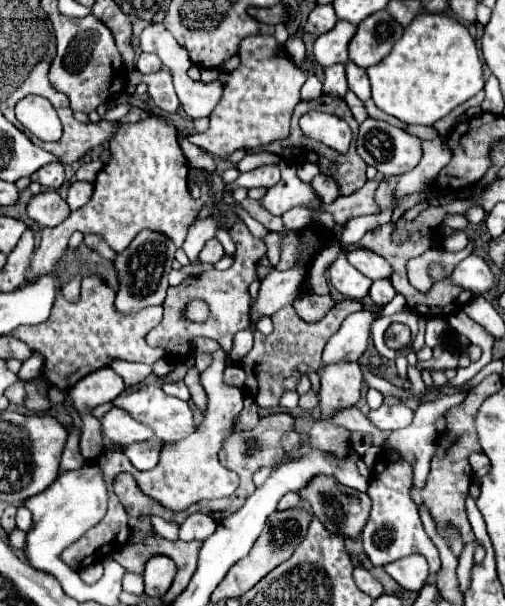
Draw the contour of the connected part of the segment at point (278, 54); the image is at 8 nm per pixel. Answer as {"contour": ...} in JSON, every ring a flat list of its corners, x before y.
{"contour":[[259,33,245,37,239,45,239,67,231,73,219,69,201,69,201,81,223,83,223,95,209,115,209,129,201,135,191,135,189,141,217,157,227,157,237,149,255,149,289,135,289,121,293,107,299,103,299,89,311,73,315,63,305,57,301,65,291,61,285,47,279,47,273,35]]}

